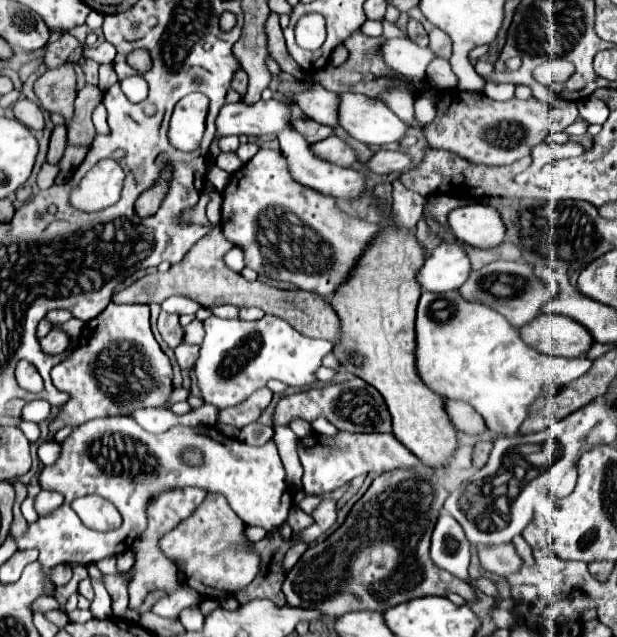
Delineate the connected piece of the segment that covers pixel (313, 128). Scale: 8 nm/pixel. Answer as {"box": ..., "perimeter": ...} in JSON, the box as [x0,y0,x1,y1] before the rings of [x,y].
{"box":[289,106,333,144],"perimeter":[[[295,106],[295,112],[291,114],[289,126],[291,126],[295,132],[299,132],[309,144],[319,142],[319,140],[325,140],[327,136],[333,134],[329,126],[323,126],[323,124],[315,122],[315,120],[303,120],[303,118],[301,118],[301,110],[299,110],[297,106]]]}

